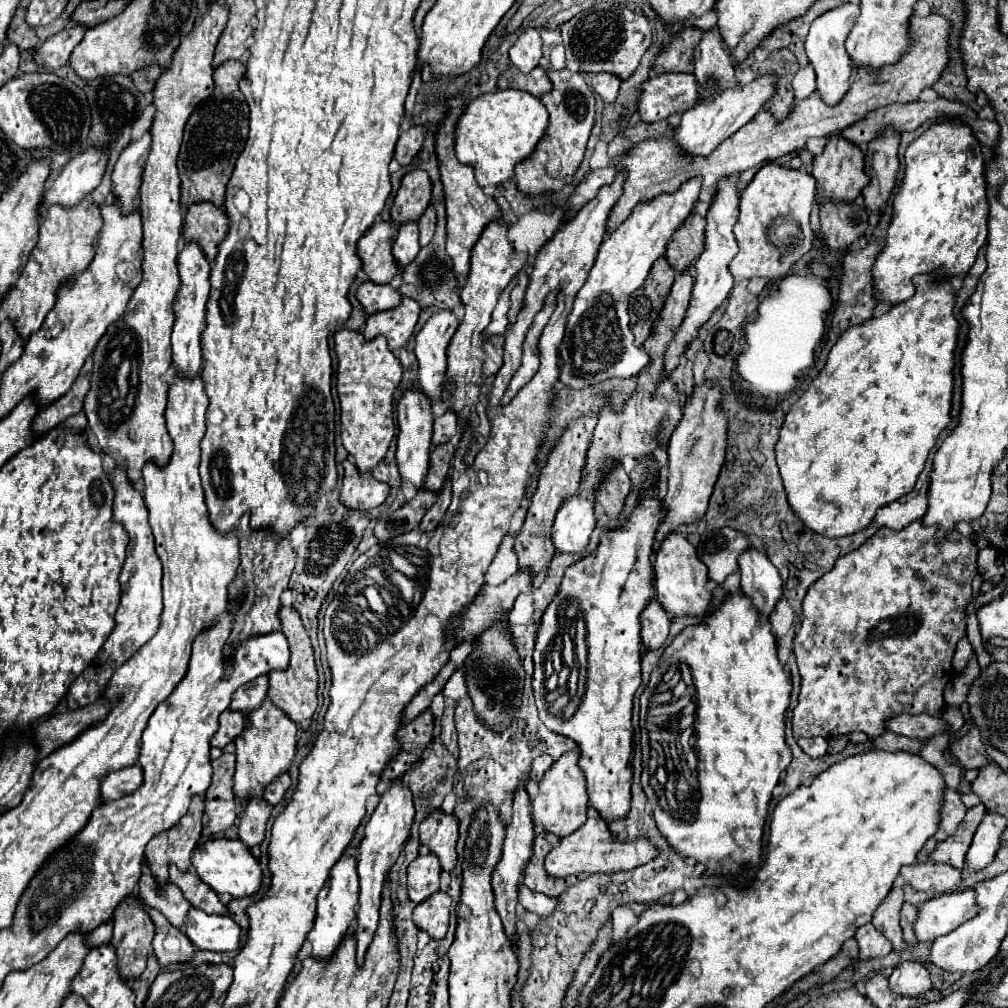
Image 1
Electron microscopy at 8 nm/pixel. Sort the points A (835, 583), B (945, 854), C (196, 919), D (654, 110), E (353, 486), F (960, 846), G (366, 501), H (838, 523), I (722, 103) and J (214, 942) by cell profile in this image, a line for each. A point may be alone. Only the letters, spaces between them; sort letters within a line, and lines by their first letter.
A
B F
C J
D
E G
H
I

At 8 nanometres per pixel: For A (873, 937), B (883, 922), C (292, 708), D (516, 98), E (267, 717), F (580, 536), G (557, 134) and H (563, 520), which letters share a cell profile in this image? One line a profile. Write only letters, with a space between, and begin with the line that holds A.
A
B
C
D
E
F H
G

